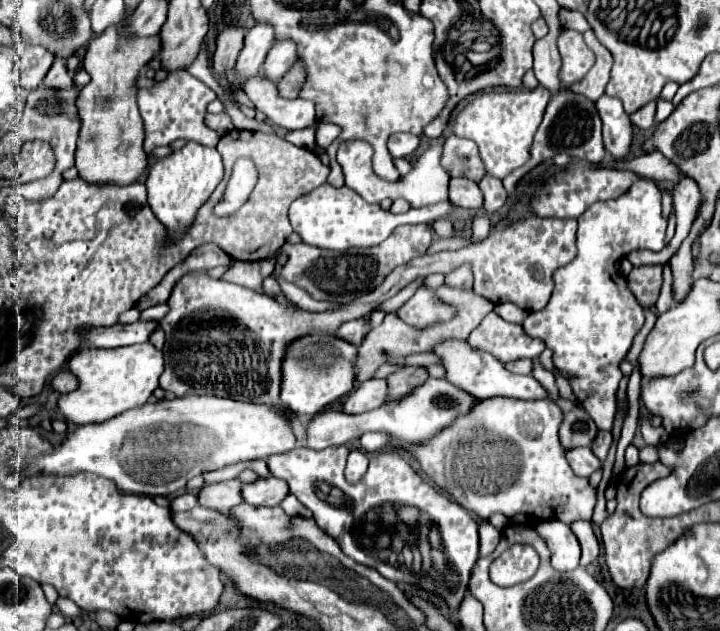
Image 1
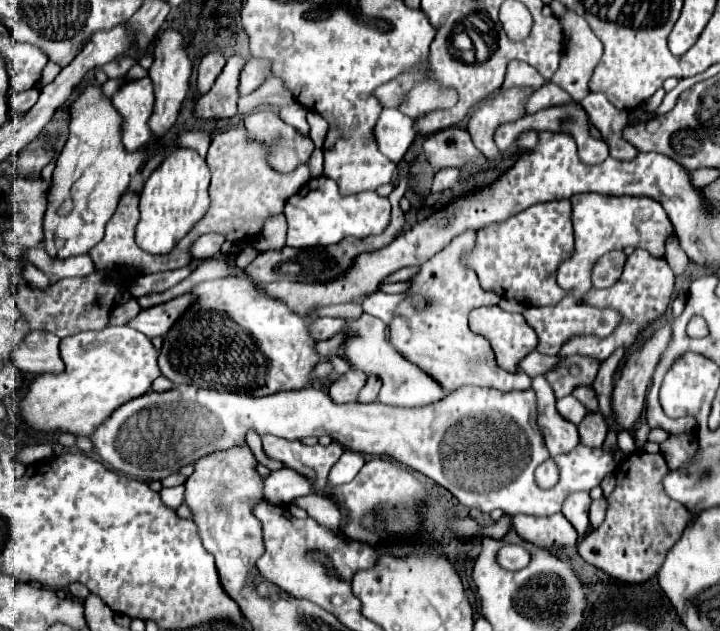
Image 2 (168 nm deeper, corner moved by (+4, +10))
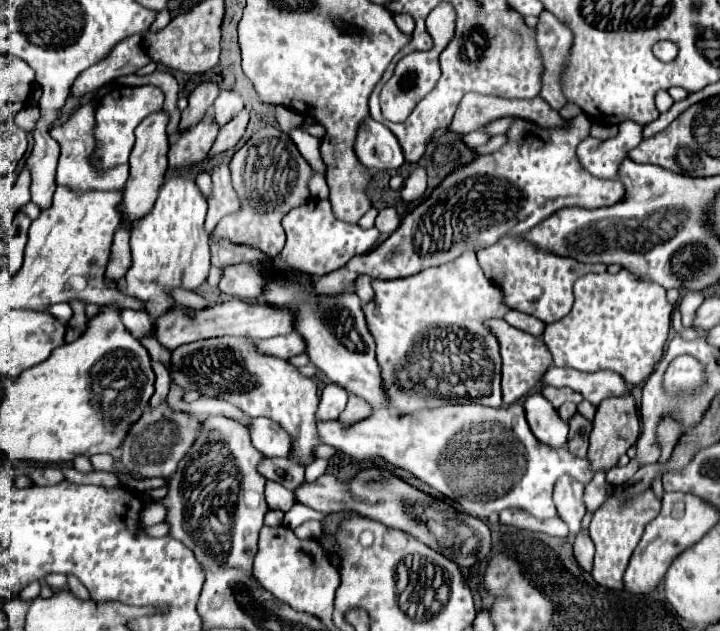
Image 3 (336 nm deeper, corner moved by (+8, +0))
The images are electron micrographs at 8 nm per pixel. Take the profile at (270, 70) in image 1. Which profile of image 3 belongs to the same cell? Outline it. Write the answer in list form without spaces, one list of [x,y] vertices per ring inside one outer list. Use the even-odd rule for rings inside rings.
[[[221,91],[213,103],[213,123],[223,127],[243,109],[243,101],[235,91]]]

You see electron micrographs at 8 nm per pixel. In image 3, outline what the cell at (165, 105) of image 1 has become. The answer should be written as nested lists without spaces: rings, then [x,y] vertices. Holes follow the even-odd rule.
[[[143,85],[139,87],[115,88],[99,103],[97,107],[97,131],[93,131],[93,137],[97,139],[97,167],[117,167],[121,163],[129,161],[129,153],[135,143],[135,127],[151,113],[159,111],[163,107],[164,94],[153,85]]]

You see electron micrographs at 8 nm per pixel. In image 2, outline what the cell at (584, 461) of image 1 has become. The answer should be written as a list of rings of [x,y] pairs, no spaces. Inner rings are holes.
[[[545,375],[533,377],[533,391],[537,393],[539,407],[539,427],[543,431],[547,449],[553,455],[569,453],[579,445],[579,431],[573,423],[565,421],[555,409],[555,393],[551,385],[545,381]]]

